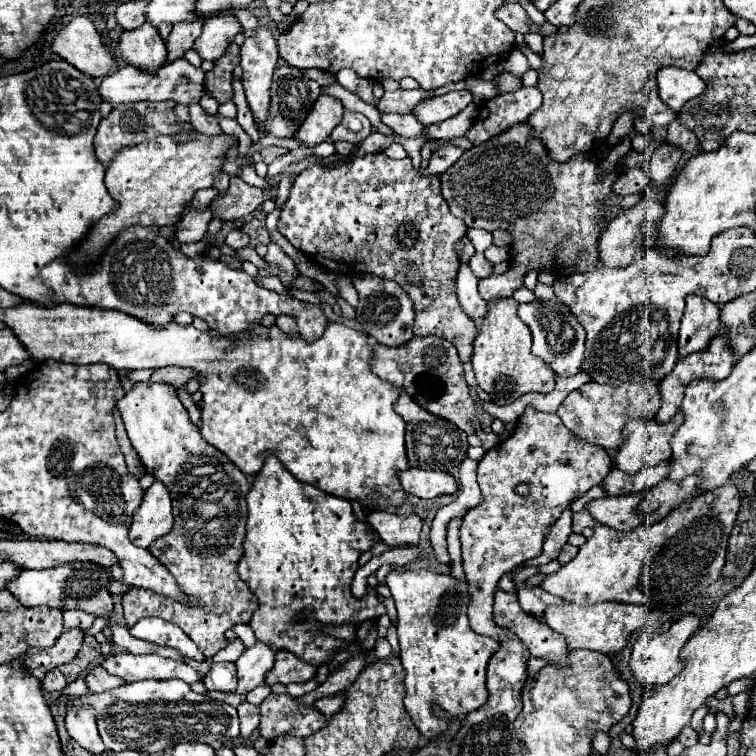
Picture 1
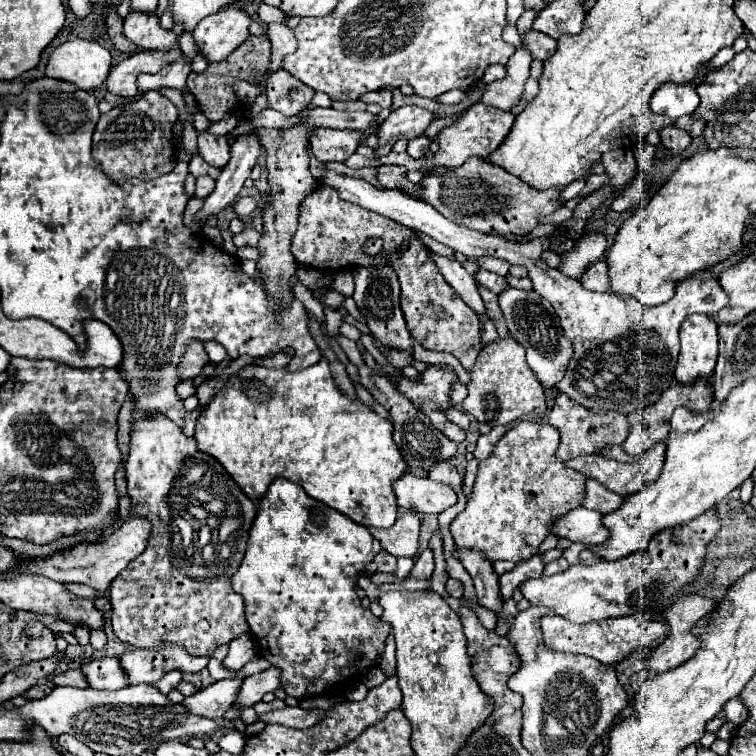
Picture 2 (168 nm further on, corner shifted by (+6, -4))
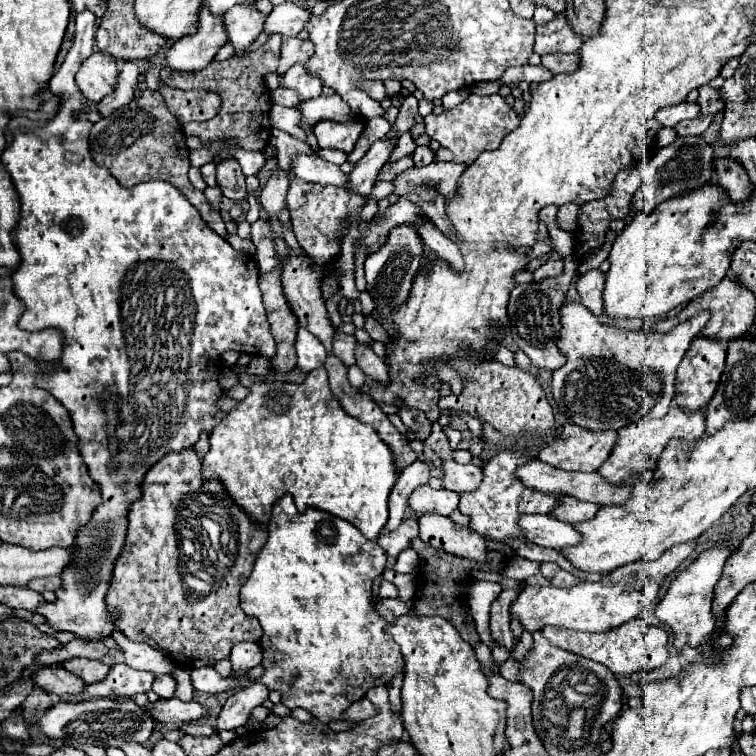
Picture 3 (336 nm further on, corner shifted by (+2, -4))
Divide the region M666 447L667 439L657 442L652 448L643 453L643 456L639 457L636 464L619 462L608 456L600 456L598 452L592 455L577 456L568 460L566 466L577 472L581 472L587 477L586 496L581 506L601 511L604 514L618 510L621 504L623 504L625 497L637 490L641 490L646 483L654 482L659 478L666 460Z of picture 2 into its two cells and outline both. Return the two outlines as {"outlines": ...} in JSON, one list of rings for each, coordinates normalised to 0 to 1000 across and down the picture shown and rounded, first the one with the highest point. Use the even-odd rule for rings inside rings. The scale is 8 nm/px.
{"outlines":[[[[882,581],[869,585],[869,587],[865,587],[862,593],[858,593],[857,597],[851,599],[851,603],[845,604],[841,614],[819,611],[817,608],[811,608],[804,603],[794,603],[790,598],[783,602],[757,606],[750,610],[749,616],[753,616],[763,624],[769,624],[776,631],[776,634],[784,632],[784,635],[791,635],[795,640],[800,640],[802,646],[806,646],[806,648],[817,651],[817,653],[823,653],[829,657],[843,648],[848,648],[854,639],[865,638],[872,632],[881,608],[881,591]]],[[[780,632],[775,635],[775,656],[769,669],[804,680],[806,677],[817,675],[825,661],[827,656],[823,653],[806,648],[800,640],[795,640],[791,635]]]]}

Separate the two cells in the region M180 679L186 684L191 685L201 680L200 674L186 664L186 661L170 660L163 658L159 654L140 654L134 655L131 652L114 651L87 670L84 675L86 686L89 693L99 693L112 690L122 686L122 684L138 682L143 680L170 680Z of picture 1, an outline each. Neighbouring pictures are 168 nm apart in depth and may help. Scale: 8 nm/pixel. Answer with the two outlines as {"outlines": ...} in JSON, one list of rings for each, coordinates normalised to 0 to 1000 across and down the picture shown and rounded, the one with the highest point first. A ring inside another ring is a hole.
{"outlines":[[[[151,861],[131,880],[168,903],[189,899],[238,898],[253,906],[266,899],[265,892],[246,874],[225,873],[210,865],[177,866],[173,862]]],[[[126,878],[120,885],[115,886],[115,890],[111,893],[111,899],[118,917],[140,915],[168,903],[153,894],[148,894],[147,890],[138,886],[131,878]]]]}

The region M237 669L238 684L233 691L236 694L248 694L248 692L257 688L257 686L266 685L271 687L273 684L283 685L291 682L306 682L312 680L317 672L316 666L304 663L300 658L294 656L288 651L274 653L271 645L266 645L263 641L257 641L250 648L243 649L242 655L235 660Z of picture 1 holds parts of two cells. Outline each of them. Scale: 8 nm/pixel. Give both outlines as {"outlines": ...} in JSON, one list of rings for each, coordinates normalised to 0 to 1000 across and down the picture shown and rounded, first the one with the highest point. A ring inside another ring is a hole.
{"outlines":[[[[340,848],[331,857],[321,858],[320,866],[311,873],[315,905],[308,914],[325,919],[340,907],[349,906],[349,894],[358,888],[362,877],[361,857],[348,848]]],[[[381,861],[364,864],[364,877],[358,888],[349,894],[349,906],[358,909],[361,905],[374,906],[385,902],[405,902],[418,893],[419,882],[402,877],[397,870]]]]}

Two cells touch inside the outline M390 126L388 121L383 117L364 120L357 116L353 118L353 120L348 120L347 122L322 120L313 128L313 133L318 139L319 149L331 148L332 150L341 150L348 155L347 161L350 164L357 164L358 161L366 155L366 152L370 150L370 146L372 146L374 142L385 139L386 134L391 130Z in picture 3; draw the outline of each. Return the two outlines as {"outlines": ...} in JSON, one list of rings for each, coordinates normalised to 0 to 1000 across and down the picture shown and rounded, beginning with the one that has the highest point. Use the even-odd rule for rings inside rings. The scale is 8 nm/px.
{"outlines":[[[[475,153],[459,161],[426,159],[414,169],[422,197],[451,198],[459,205],[468,198],[475,180],[480,177],[483,159]]],[[[495,156],[483,159],[480,177],[475,180],[468,198],[459,206],[459,213],[463,217],[472,217],[484,201],[489,198],[489,193],[499,185],[509,184],[513,173],[517,172],[517,165],[509,156]]]]}

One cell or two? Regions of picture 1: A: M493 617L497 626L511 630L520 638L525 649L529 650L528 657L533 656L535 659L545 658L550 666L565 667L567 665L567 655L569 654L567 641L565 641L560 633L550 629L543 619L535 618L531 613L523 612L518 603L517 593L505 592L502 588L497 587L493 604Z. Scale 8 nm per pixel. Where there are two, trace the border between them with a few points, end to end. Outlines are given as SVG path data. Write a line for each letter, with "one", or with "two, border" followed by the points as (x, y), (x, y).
A: one

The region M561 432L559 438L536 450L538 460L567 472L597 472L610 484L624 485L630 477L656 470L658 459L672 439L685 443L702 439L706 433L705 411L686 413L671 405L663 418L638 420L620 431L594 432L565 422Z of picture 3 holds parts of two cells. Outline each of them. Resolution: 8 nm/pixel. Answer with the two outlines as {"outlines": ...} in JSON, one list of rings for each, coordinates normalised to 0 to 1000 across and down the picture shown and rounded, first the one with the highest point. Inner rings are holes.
{"outlines":[[[[888,536],[877,553],[844,556],[817,570],[817,581],[815,581],[812,594],[802,611],[791,619],[790,626],[807,640],[825,642],[833,631],[852,627],[857,622],[868,622],[870,607],[876,598],[880,598],[889,581],[893,581],[894,585],[917,586],[917,583],[929,581],[933,573],[931,542],[907,546],[903,540]]],[[[750,558],[745,561],[742,571],[739,579],[734,578],[731,583],[709,595],[709,604],[716,611],[726,614],[726,616],[733,616],[733,619],[741,619],[741,622],[749,622],[750,624],[790,624],[791,619],[807,603],[815,587],[815,581],[817,581],[817,570],[786,571]]]]}

